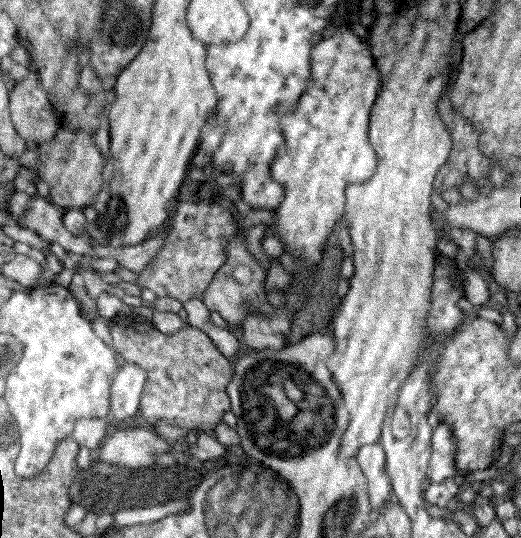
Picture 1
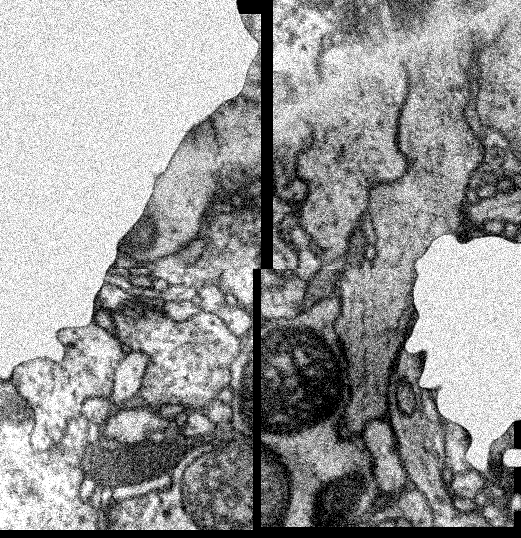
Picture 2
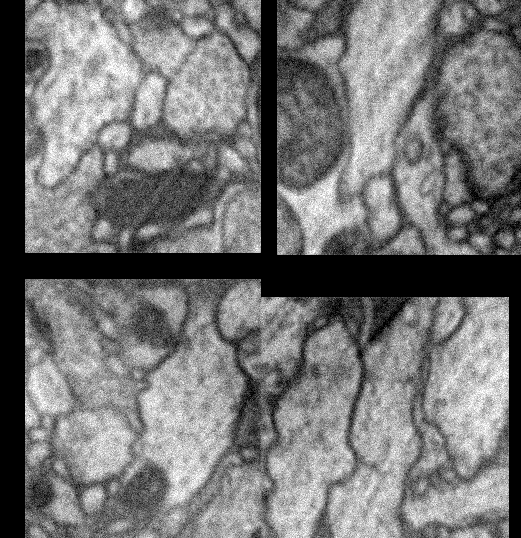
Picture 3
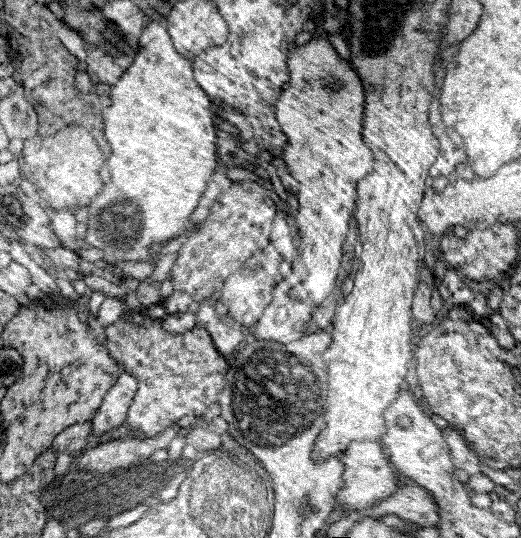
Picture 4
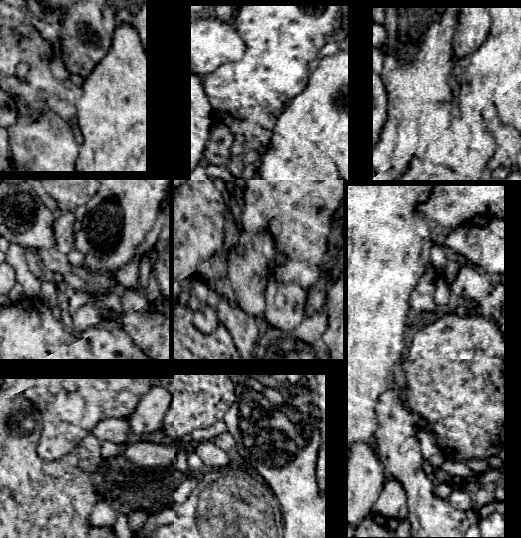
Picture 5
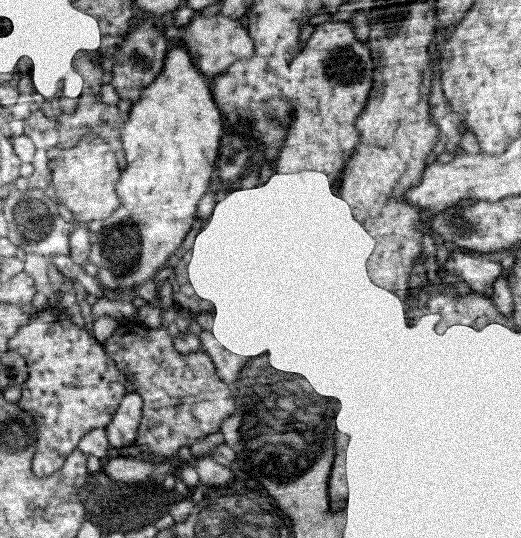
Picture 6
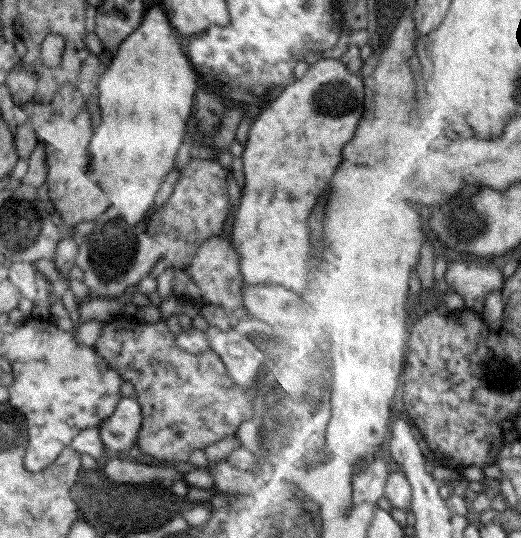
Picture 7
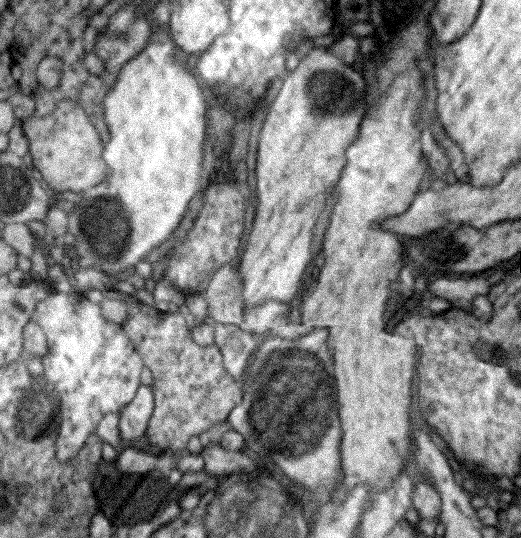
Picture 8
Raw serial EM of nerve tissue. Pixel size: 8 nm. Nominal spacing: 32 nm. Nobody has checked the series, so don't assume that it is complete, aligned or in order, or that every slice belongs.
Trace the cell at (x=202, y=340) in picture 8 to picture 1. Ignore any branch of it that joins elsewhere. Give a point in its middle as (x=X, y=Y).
(x=166, y=322)

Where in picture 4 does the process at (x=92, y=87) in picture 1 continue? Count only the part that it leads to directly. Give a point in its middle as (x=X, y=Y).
(x=84, y=84)

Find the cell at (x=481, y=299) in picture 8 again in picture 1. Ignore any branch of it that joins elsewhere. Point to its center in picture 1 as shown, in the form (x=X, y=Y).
(x=519, y=352)

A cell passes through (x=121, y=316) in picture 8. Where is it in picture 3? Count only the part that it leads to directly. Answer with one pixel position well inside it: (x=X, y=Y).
(x=134, y=9)

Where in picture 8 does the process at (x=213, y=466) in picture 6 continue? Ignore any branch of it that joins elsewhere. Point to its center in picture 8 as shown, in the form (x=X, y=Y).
(x=220, y=463)

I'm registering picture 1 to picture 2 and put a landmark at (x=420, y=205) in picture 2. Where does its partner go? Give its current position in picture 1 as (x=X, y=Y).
(x=391, y=208)

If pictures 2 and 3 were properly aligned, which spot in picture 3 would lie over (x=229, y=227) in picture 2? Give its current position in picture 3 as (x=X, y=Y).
(x=237, y=479)

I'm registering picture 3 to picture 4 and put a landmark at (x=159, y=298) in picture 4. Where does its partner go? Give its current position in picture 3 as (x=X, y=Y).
(x=178, y=1)

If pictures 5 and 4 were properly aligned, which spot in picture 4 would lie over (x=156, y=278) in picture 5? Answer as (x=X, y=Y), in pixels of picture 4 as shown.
(x=175, y=273)

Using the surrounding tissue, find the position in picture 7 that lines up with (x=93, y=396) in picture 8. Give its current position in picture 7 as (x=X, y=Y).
(x=64, y=414)

